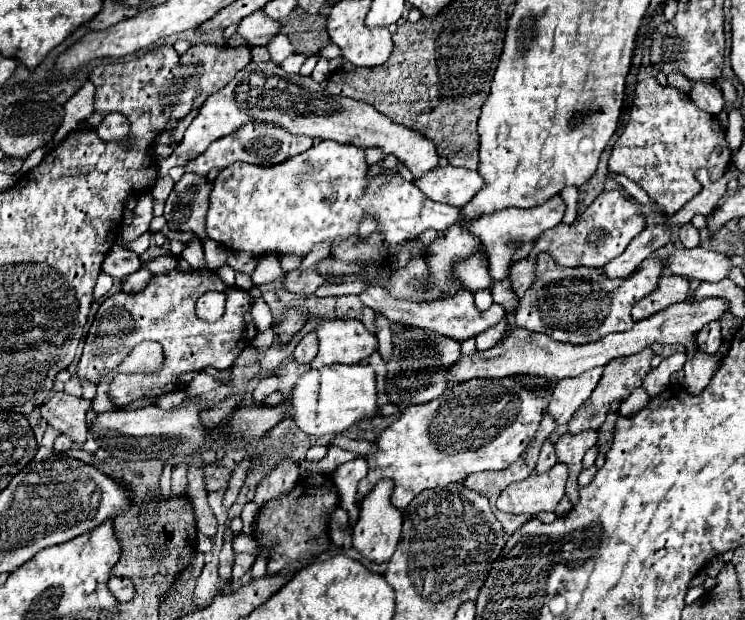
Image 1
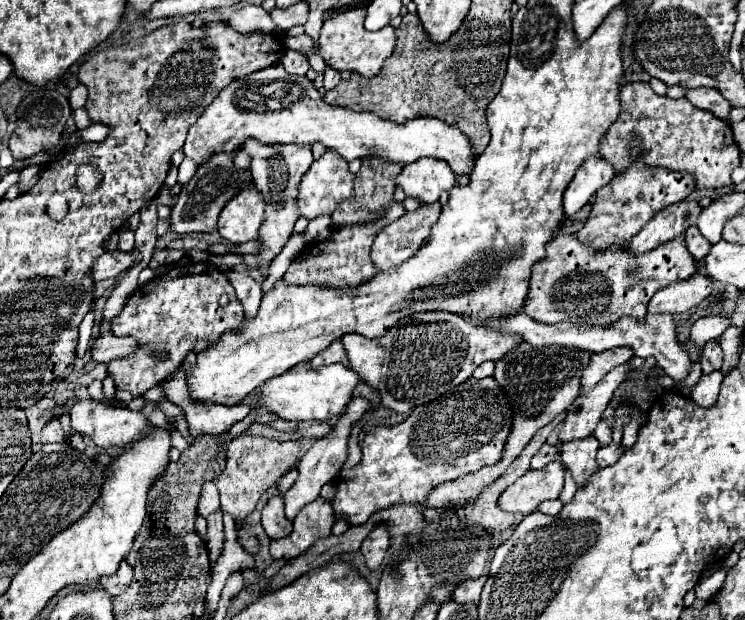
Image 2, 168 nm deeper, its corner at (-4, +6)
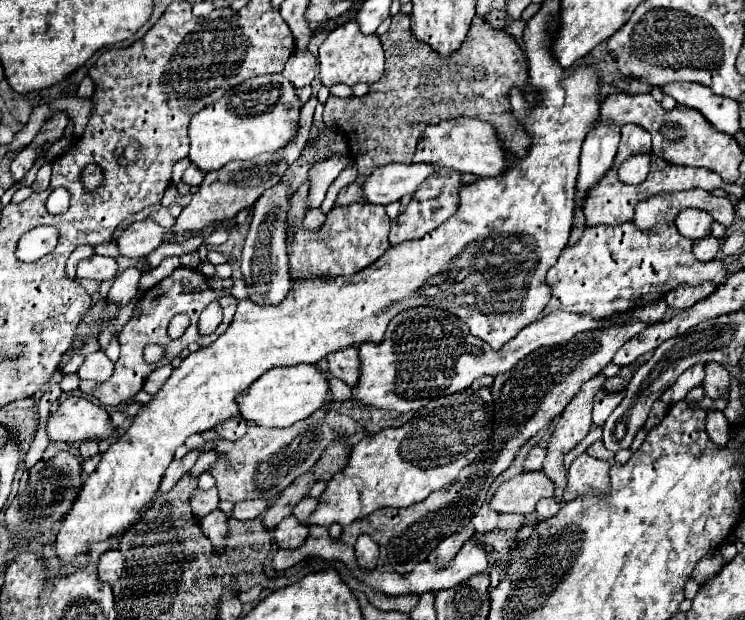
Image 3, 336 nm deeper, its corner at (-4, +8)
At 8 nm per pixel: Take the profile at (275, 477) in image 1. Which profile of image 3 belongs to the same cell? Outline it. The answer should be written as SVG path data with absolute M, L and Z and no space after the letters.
M288 516L274 528L274 540L280 548L296 548L308 536L306 526L300 524L294 516Z

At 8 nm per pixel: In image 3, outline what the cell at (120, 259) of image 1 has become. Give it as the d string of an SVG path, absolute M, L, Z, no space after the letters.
M98 254L80 260L80 264L76 268L78 278L90 278L90 280L98 280L98 282L112 280L116 274L118 274L116 260L110 256L98 256Z

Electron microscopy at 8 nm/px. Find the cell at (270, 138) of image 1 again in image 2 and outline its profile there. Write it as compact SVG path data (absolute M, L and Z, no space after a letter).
M246 140L242 152L252 156L250 170L254 174L256 188L260 188L260 194L264 196L264 202L266 202L264 224L260 226L260 236L258 236L260 252L254 258L256 258L256 266L260 268L262 278L268 278L268 268L270 268L272 260L284 248L284 244L288 242L288 238L294 230L296 220L300 218L300 212L296 212L298 186L300 186L300 180L302 180L304 172L308 172L314 158L312 158L312 152L308 146L298 146L298 144L266 146L266 144L260 144L256 140Z

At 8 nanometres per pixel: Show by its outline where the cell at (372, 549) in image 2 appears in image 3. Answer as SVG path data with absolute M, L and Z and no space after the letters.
M360 536L354 550L356 550L356 558L360 562L360 568L374 570L376 562L378 562L378 552L380 552L378 544L370 536Z

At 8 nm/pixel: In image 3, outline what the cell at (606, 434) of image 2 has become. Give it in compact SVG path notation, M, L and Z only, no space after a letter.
M604 390L596 396L596 402L594 402L594 424L596 426L602 426L608 420L612 410L620 404L622 396L624 396L624 392L620 392L620 394L606 394Z

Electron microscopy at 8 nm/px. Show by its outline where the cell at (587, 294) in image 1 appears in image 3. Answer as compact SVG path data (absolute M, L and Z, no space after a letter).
M634 222L594 226L586 228L574 246L566 246L558 262L548 270L546 282L552 290L552 298L542 314L548 316L550 312L566 310L598 320L610 318L660 300L678 284L696 286L706 280L722 284L726 272L728 270L718 260L696 260L692 254L692 240L684 238L674 224L660 224L648 234L638 230Z

